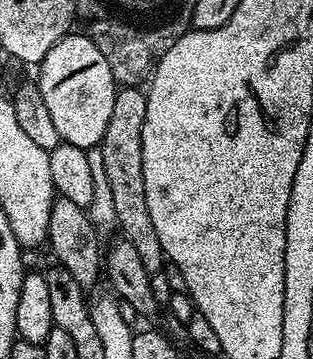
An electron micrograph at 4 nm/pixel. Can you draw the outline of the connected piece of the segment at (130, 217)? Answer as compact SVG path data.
M120 87L113 102L113 115L109 118L109 126L105 126L103 140L99 143L101 158L105 158L105 178L109 178L109 187L113 194L113 210L115 224L120 228L122 239L133 242L141 263L149 273L162 272L165 263L161 238L157 238L157 230L153 230L153 218L149 218L149 205L145 203L145 178L143 177L143 159L141 158L141 134L145 130L145 106L147 94L142 87Z

